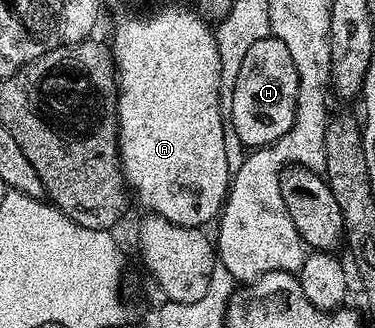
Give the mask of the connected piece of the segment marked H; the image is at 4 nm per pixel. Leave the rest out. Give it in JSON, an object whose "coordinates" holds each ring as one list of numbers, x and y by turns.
{"coordinates":[[276,36,265,37,260,39,260,43,252,43,252,48,248,50,248,55,244,55,244,64,240,67,240,75,236,75,236,83,233,89,228,93,228,119,232,124,232,131,242,140,243,146,246,147,265,147,273,145,276,139,280,139,290,128,294,122,294,108,296,107,296,95,298,94,298,72,292,63,292,59,288,55,288,47,284,47,284,43]]}

